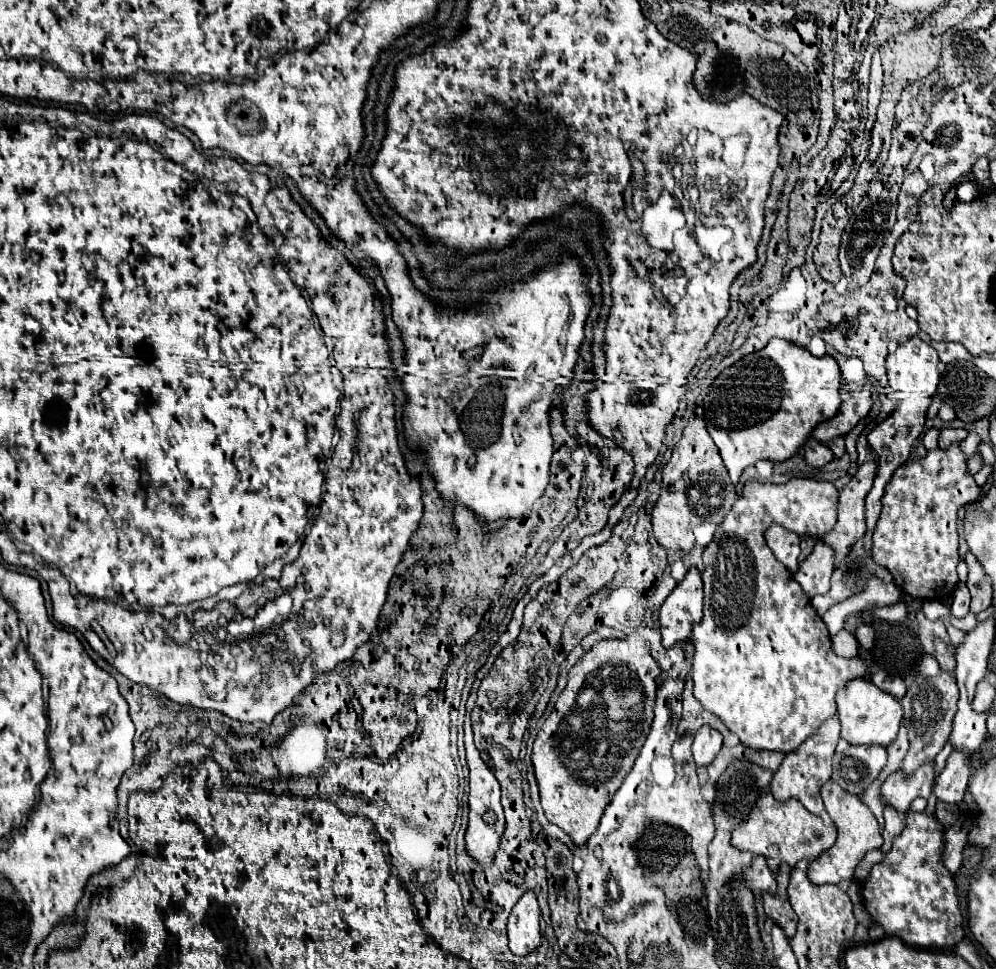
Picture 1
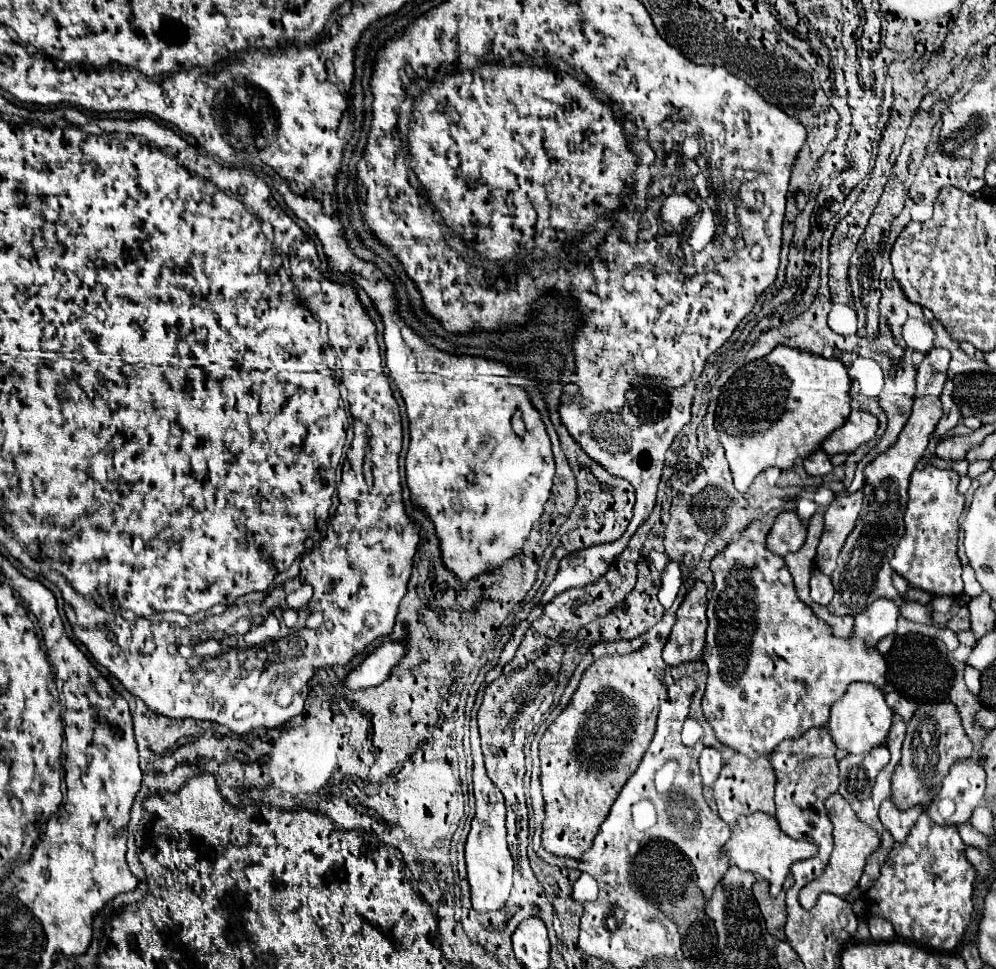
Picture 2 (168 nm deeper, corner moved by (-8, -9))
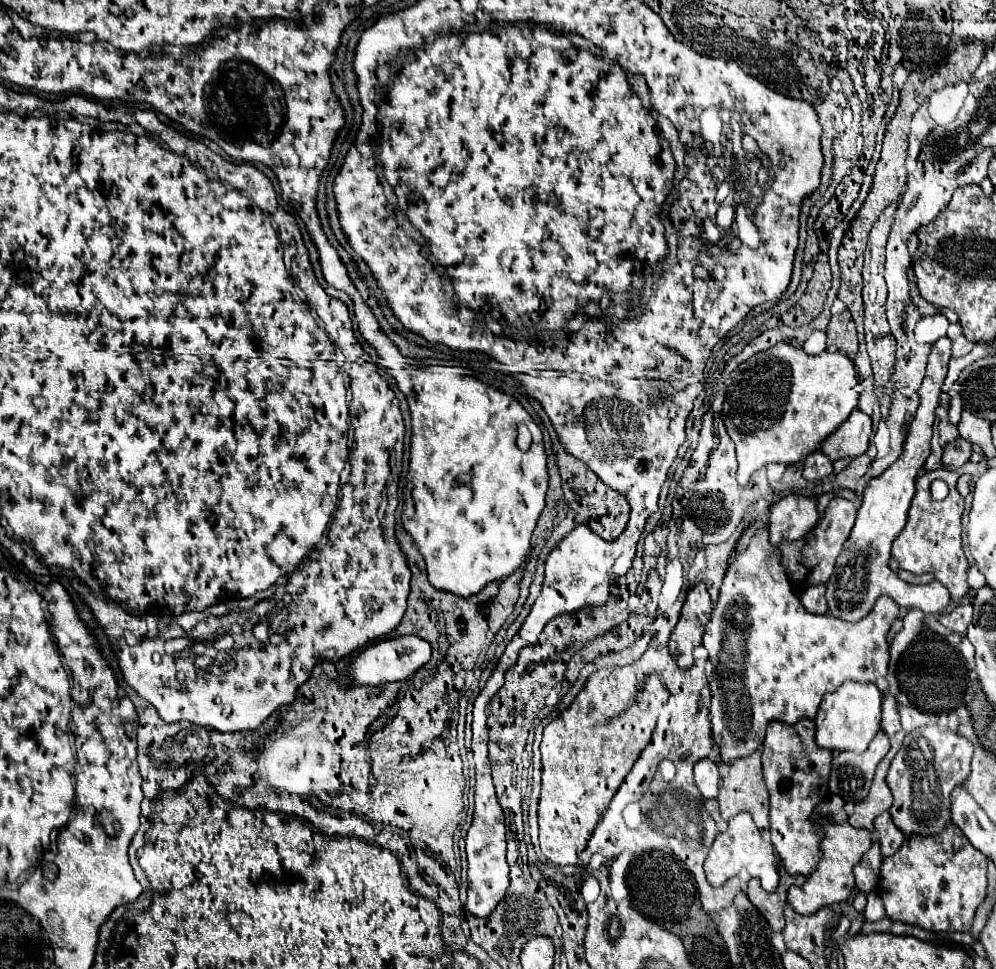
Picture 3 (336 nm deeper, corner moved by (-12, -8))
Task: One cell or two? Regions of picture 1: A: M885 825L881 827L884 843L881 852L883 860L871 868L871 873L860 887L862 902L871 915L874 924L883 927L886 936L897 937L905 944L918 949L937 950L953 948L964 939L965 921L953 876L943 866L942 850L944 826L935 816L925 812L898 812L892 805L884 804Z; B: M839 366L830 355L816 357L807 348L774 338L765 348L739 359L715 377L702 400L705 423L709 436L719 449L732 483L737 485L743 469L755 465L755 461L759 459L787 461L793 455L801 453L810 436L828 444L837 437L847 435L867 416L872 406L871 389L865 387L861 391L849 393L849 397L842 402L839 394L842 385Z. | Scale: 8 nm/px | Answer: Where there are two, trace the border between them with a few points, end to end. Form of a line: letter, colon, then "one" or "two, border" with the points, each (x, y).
A: two, border (906, 812), (904, 828), (892, 840), (892, 845), (884, 854)
B: two, border (842, 402), (838, 411), (832, 417), (814, 427), (811, 432), (812, 435)

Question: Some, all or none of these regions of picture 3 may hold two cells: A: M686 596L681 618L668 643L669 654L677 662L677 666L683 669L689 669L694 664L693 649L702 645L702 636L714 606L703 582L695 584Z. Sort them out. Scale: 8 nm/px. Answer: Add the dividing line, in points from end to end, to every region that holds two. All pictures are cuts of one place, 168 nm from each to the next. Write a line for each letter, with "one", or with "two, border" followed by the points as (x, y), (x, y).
A: one

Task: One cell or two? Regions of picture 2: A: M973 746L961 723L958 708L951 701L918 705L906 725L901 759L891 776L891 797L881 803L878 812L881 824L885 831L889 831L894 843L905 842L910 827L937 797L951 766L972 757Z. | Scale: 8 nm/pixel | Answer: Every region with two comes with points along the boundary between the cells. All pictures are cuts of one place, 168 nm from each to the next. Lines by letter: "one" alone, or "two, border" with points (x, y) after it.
A: two, border (890, 798), (900, 809), (908, 809), (914, 805), (919, 805), (924, 810)

